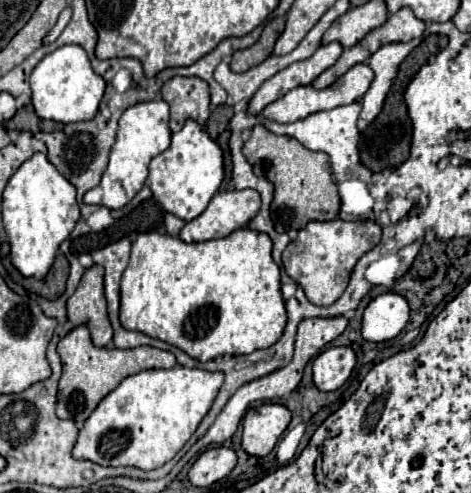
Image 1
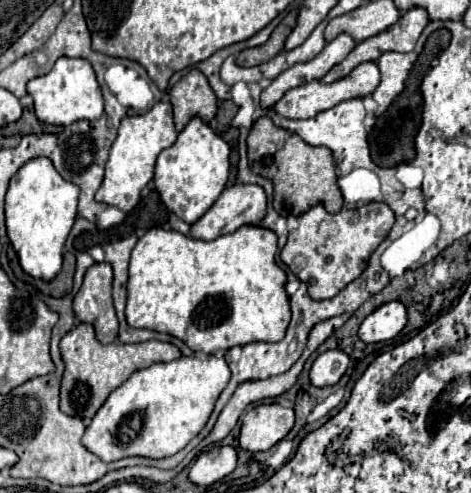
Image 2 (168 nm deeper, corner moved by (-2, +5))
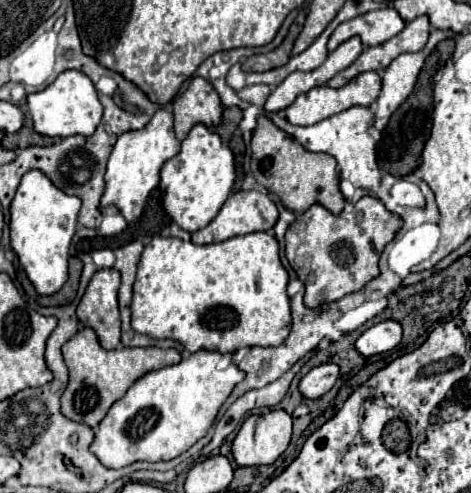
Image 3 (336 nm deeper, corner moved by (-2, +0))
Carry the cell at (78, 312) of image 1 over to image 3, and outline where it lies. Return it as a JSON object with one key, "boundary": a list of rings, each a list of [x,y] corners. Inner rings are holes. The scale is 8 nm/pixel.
{"boundary":[[[103,268],[91,278],[87,292],[83,294],[77,316],[81,324],[93,328],[105,350],[121,346],[121,320],[117,306],[117,290],[121,274],[115,268]]]}

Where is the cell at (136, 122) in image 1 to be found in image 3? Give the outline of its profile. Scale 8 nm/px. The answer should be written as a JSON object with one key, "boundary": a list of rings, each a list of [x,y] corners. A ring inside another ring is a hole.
{"boundary":[[[165,108],[157,110],[151,122],[143,130],[131,130],[117,138],[115,148],[107,162],[105,172],[105,194],[101,198],[101,206],[115,204],[127,222],[135,222],[145,208],[145,202],[151,190],[159,184],[161,166],[179,154],[181,142],[175,138],[173,132],[173,114]]]}

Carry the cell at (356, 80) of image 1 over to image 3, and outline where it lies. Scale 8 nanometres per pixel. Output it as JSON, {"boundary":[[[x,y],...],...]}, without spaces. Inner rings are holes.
{"boundary":[[[363,72],[359,76],[355,76],[351,82],[347,82],[343,88],[329,88],[329,86],[317,86],[313,90],[309,90],[307,94],[301,94],[287,110],[285,110],[285,118],[295,124],[295,126],[313,126],[333,114],[339,114],[351,106],[369,106],[371,102],[377,100],[381,92],[381,78],[377,72]]]}

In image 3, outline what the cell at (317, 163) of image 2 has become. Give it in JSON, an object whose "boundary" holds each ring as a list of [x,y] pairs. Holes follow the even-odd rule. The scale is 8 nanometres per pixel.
{"boundary":[[[259,116],[251,140],[251,172],[263,188],[277,194],[279,200],[295,212],[305,212],[313,204],[325,206],[333,214],[341,214],[345,198],[339,190],[337,160],[329,154],[315,154],[305,150],[295,138],[287,136],[267,116]]]}

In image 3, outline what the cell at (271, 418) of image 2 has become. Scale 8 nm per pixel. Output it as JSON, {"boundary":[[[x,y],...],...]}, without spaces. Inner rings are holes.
{"boundary":[[[269,410],[269,412],[247,416],[243,426],[239,428],[235,440],[233,440],[233,446],[231,446],[235,464],[241,468],[273,464],[289,446],[291,426],[293,426],[293,420],[285,410]]]}

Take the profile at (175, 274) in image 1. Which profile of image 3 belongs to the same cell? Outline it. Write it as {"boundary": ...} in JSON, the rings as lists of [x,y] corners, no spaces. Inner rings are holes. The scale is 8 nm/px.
{"boundary":[[[253,232],[253,234],[245,234],[245,236],[235,236],[235,238],[229,238],[229,240],[223,240],[223,242],[215,242],[215,244],[207,244],[207,246],[197,246],[193,242],[183,242],[181,238],[155,236],[145,246],[145,250],[141,254],[137,280],[135,280],[135,288],[133,288],[131,326],[133,326],[135,332],[147,334],[151,338],[177,340],[189,352],[197,352],[201,348],[217,350],[217,352],[235,352],[235,350],[239,350],[243,346],[279,346],[279,344],[283,344],[283,340],[289,336],[289,330],[291,330],[290,298],[287,296],[287,282],[289,282],[289,274],[283,268],[281,258],[279,258],[279,242],[275,240],[275,236],[271,236],[267,232]]]}

